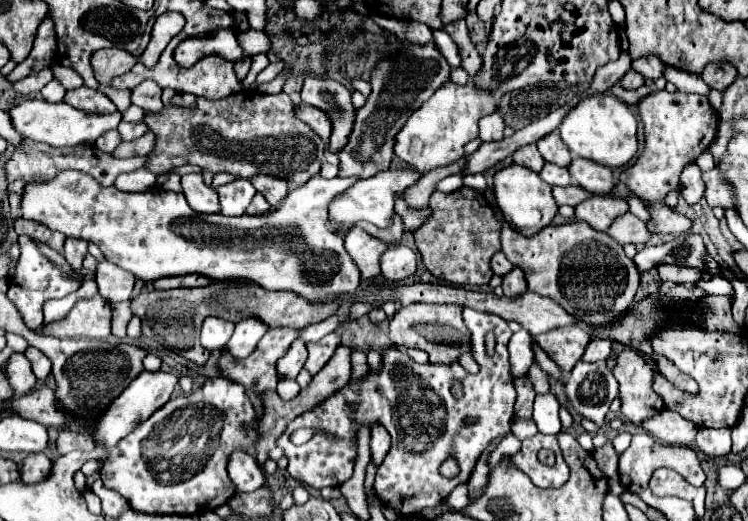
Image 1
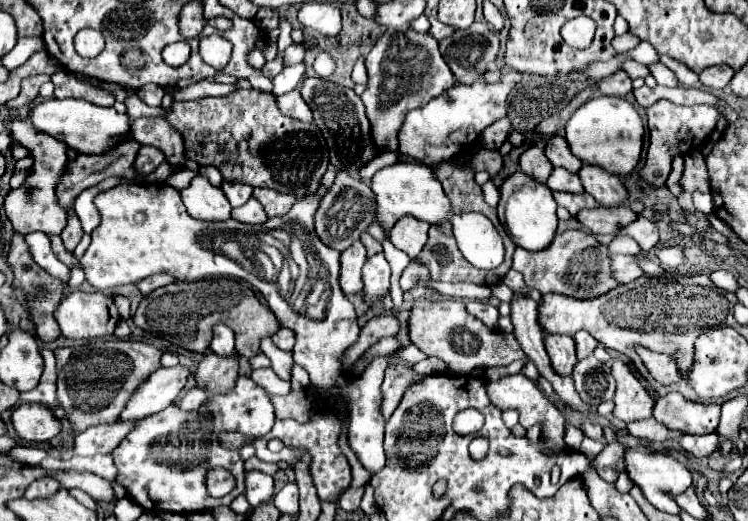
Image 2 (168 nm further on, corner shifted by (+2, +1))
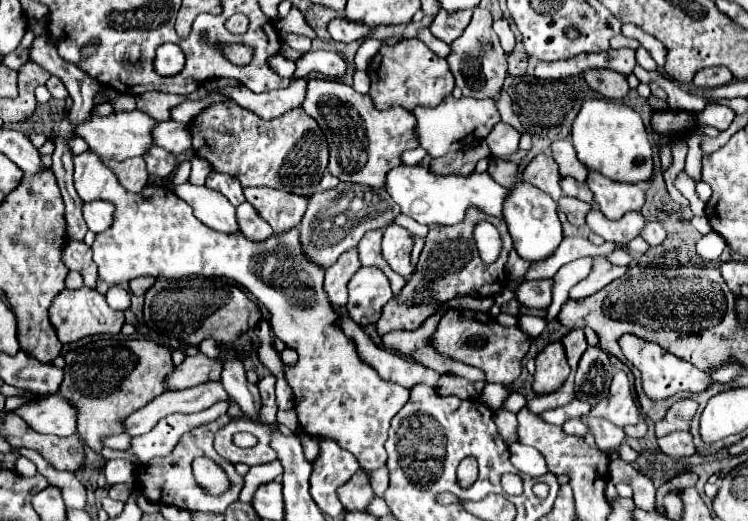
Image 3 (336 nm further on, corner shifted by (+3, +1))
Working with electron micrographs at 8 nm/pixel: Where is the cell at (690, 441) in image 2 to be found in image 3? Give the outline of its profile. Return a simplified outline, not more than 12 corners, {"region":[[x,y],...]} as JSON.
{"region":[[672,432],[658,438],[670,458],[696,454],[690,432]]}

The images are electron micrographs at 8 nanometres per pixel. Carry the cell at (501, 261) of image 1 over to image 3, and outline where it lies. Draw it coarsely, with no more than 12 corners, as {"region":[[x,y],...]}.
{"region":[[550,280],[524,282],[514,294],[526,308],[546,310]]}

